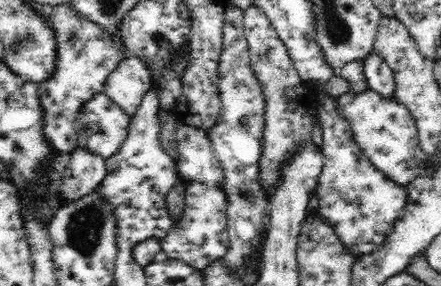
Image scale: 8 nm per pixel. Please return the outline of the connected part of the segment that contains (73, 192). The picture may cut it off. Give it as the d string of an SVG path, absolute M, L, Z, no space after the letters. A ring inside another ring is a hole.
M77 146L70 153L69 164L63 172L61 186L59 186L60 196L63 202L77 202L85 197L86 194L92 193L97 189L103 178L107 176L106 158Z

